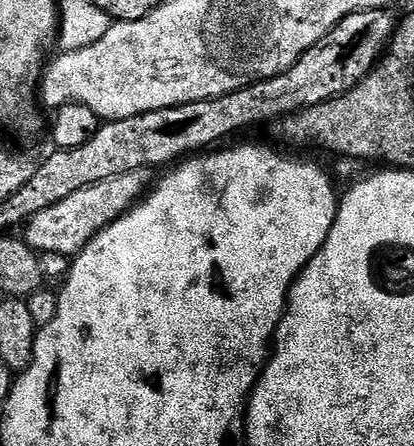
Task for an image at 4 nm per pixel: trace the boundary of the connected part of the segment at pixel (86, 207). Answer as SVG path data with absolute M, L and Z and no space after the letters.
M140 169L127 171L127 175L111 175L111 179L103 179L103 183L91 183L91 187L75 191L75 195L67 195L67 199L55 203L55 207L39 211L39 215L24 226L23 240L38 255L54 253L63 259L72 259L85 250L87 243L95 239L99 231L133 208L145 196L154 177L154 170Z

